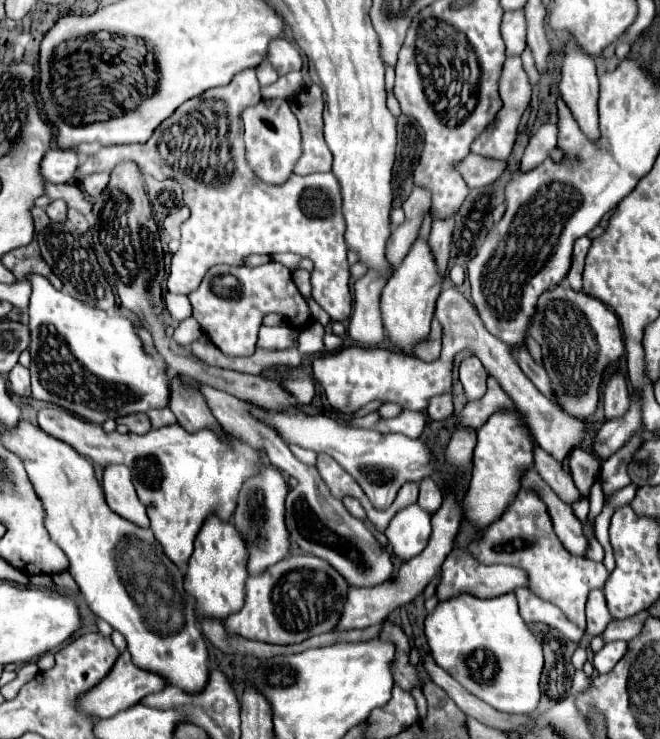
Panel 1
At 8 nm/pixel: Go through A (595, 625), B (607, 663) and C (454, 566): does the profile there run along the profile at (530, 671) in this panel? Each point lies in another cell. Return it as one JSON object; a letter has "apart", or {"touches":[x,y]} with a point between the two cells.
{"A":"apart","B":"apart","C":{"touches":[475,596]}}

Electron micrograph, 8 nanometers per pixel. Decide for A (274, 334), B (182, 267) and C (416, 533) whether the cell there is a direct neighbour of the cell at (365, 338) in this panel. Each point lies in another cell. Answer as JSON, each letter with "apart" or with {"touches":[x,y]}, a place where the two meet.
{"A":"apart","B":{"touches":[351,307]},"C":"apart"}

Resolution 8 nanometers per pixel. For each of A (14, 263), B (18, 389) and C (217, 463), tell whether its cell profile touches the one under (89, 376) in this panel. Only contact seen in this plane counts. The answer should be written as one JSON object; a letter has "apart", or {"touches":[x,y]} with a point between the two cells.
{"A":{"touches":[44,277]},"B":{"touches":[29,381]},"C":{"touches":[76,414]}}

